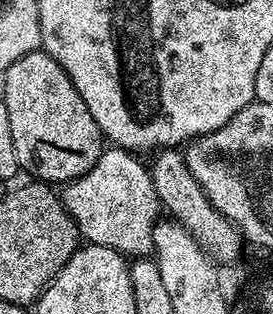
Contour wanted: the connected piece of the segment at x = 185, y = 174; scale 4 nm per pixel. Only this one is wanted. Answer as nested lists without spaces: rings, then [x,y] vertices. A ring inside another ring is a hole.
[[[162,148],[152,159],[154,161],[150,162],[149,170],[162,208],[166,212],[168,210],[176,222],[184,225],[210,258],[218,262],[221,260],[227,263],[225,265],[232,264],[229,262],[235,260],[243,245],[245,246],[244,238],[237,227],[211,205],[210,199],[203,193],[202,186],[187,168],[184,154],[178,148]],[[223,245],[226,245],[227,251]]]

